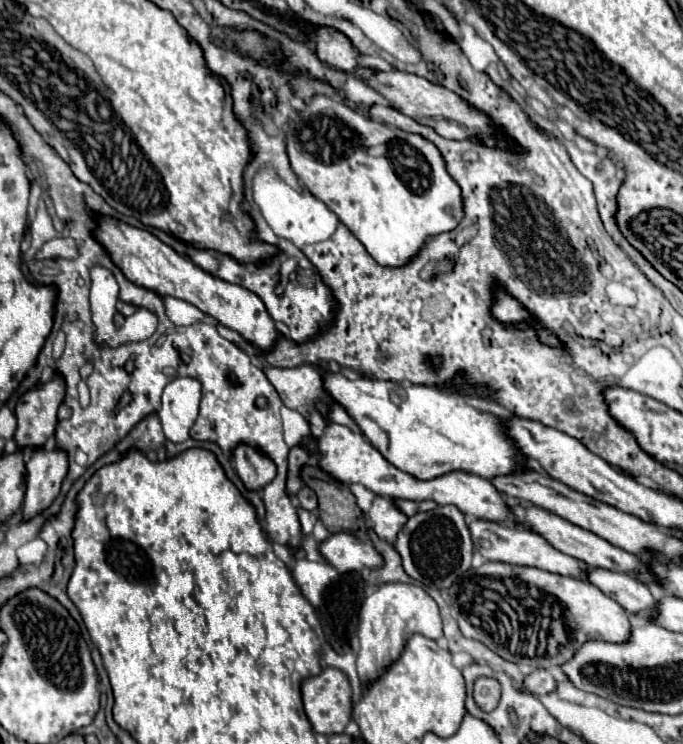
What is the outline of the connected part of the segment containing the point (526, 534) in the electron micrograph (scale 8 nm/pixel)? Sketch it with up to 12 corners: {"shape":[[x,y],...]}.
{"shape":[[470,523],[490,561],[588,581],[588,567],[516,525]]}

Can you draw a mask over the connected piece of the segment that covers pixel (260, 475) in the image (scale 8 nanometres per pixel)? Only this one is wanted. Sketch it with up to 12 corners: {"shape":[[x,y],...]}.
{"shape":[[234,449],[234,467],[246,489],[260,489],[276,465],[258,449]]}

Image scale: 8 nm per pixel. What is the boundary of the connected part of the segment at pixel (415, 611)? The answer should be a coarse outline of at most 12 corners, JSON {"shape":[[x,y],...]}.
{"shape":[[382,583],[360,609],[362,685],[398,659],[412,633],[442,637],[436,601]]}

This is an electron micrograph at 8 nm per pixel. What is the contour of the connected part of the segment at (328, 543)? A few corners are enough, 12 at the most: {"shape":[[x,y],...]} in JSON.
{"shape":[[330,535],[320,553],[340,573],[380,569],[372,541]]}

